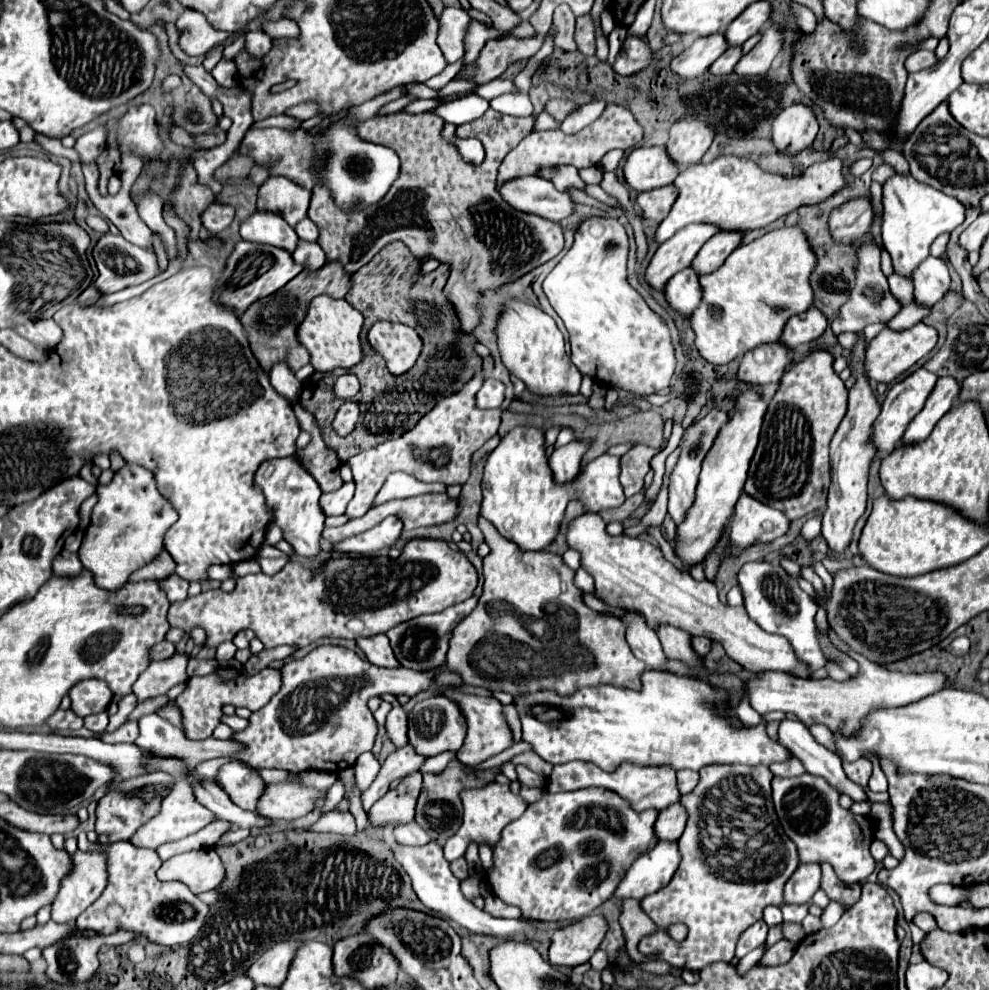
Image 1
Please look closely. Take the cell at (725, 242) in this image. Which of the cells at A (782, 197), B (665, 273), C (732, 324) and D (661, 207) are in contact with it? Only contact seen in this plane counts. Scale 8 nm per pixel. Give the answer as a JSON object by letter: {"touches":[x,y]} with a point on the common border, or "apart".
{"A":{"touches":[732,231]},"B":{"touches":[703,245]},"C":{"touches":[723,262]},"D":"apart"}

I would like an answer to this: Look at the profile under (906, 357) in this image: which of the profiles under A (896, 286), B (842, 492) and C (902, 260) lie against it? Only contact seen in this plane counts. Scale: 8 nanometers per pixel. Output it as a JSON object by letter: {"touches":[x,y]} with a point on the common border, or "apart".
{"A":"apart","B":{"touches":[864,367]},"C":"apart"}

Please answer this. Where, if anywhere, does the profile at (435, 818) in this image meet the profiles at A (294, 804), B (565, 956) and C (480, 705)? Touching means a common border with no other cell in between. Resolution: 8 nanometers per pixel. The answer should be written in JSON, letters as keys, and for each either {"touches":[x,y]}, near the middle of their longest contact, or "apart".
{"A":"apart","B":"apart","C":{"touches":[459,761]}}

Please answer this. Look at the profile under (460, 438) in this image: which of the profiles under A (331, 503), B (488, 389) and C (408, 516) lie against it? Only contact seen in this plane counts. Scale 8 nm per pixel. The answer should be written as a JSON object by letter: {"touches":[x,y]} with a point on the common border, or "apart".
{"A":{"touches":[351,497]},"B":{"touches":[477,405]},"C":{"touches":[361,515]}}

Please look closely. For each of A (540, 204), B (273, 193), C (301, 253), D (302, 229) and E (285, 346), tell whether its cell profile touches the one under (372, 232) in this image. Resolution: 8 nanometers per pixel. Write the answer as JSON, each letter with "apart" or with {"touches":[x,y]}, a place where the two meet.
{"A":{"touches":[522,210]},"B":{"touches":[309,203]},"C":{"touches":[322,249]},"D":{"touches":[315,224]},"E":{"touches":[335,259]}}

